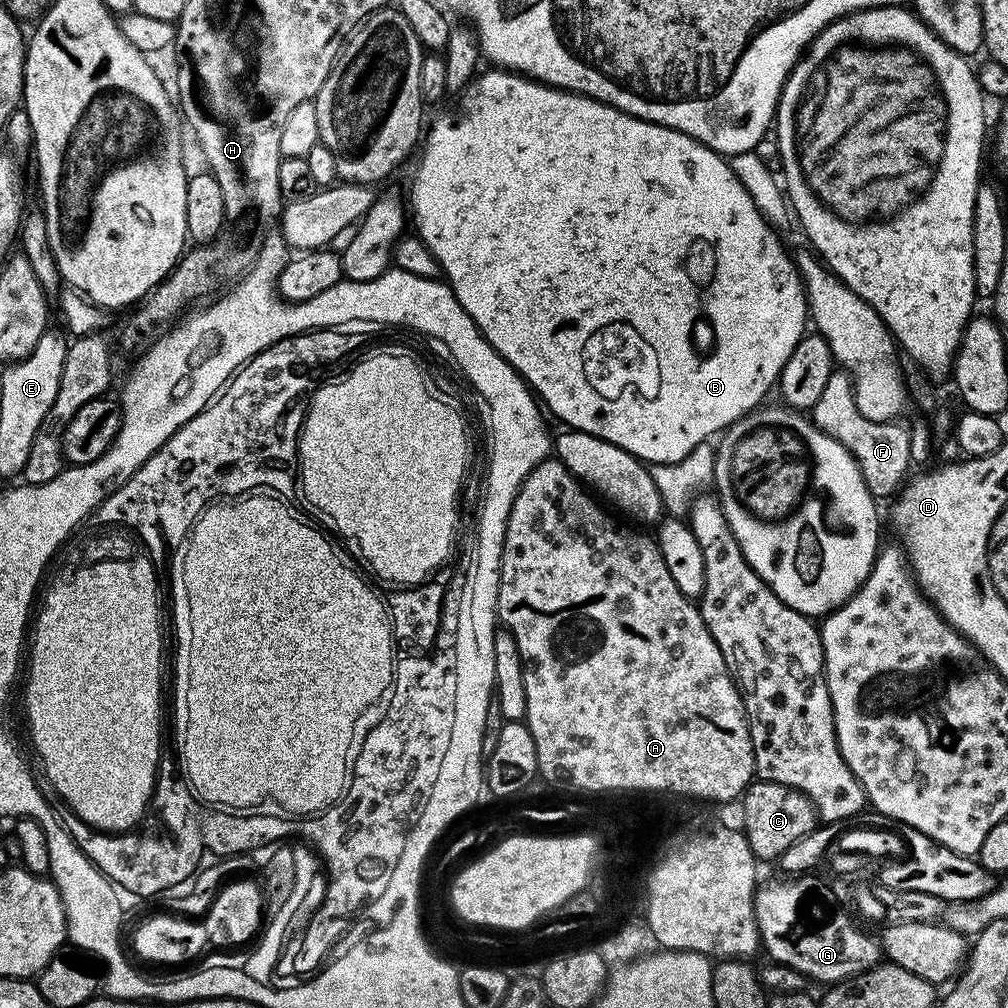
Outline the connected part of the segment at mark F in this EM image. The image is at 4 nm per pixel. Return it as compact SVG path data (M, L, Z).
M832 371L818 402L810 409L810 419L826 434L830 434L830 438L842 442L842 446L850 450L850 454L862 470L862 478L873 498L881 498L880 496L892 498L899 493L909 475L908 468L910 469L912 464L909 429L905 426L903 428L900 422L871 421L860 414L855 404L852 377L848 372Z

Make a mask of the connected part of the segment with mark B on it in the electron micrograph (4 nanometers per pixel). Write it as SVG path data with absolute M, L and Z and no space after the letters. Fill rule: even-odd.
M481 71L479 75L463 85L461 92L464 93L461 94L460 101L453 106L452 112L442 113L433 124L431 121L427 125L426 135L423 137L422 147L418 152L420 165L417 166L416 173L412 176L412 204L410 200L410 208L411 211L412 208L416 211L417 229L415 228L415 231L433 256L436 257L443 275L445 277L448 275L446 283L455 294L456 301L460 303L462 310L466 310L466 314L470 314L470 318L474 318L478 330L482 330L482 334L490 342L490 346L494 346L494 350L498 354L502 354L504 361L523 378L524 383L539 397L543 407L549 413L552 411L569 429L594 434L598 438L626 450L641 462L647 462L649 465L678 462L682 458L686 458L686 454L690 454L690 450L694 450L694 446L711 441L712 435L715 437L717 434L723 433L732 427L735 420L742 419L748 412L756 411L765 403L764 395L771 388L773 391L777 387L780 371L786 366L790 354L794 354L794 346L798 346L800 339L805 336L807 328L804 327L809 327L810 324L808 295L805 292L804 281L800 277L796 263L790 255L789 249L784 249L784 244L780 241L781 233L764 219L758 206L754 204L754 198L750 198L746 186L742 186L742 182L738 182L731 163L713 148L707 148L705 144L698 143L694 138L690 138L678 130L655 124L649 120L639 120L636 116L626 114L614 106L603 104L602 101L589 96L579 96L576 92L565 92L562 88L552 88L548 84L540 83L539 80L529 80L528 77L522 76L518 72L491 71ZM699 320L705 320L708 323L708 328L712 331L712 340L716 343L709 350L708 356L699 356L695 346L690 344L690 336Z

